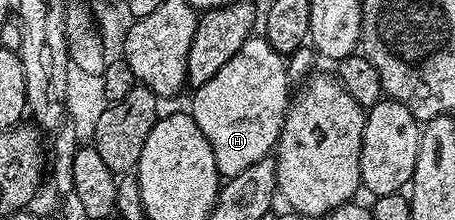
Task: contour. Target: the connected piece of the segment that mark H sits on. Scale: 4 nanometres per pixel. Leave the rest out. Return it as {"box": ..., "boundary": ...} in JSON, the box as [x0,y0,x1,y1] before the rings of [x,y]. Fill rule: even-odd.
{"box":[190,37,290,179],"boundary":[[[253,37],[206,81],[206,85],[195,88],[192,94],[190,114],[198,129],[202,129],[202,137],[210,141],[210,149],[214,149],[214,165],[218,165],[218,173],[224,179],[232,179],[238,173],[250,169],[254,161],[269,158],[275,152],[276,142],[280,139],[280,130],[284,124],[284,112],[290,102],[290,84],[288,82],[288,65],[285,56],[280,55],[263,37]]]}

